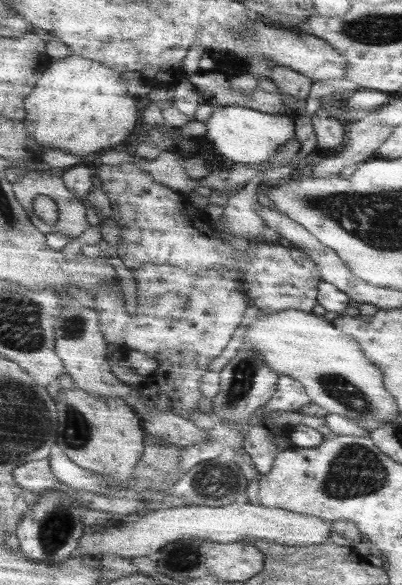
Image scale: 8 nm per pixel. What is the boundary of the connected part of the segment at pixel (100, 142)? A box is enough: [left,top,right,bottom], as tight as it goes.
[25,56,139,156]

